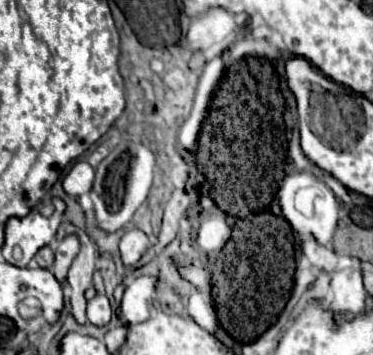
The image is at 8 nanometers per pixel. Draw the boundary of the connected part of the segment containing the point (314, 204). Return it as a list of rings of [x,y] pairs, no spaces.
[[[290,171],[278,191],[278,199],[280,199],[280,207],[282,207],[282,215],[288,219],[288,223],[292,225],[292,229],[302,237],[302,235],[314,235],[318,243],[328,245],[332,241],[336,223],[338,223],[338,211],[340,211],[340,203],[336,199],[336,195],[332,193],[332,189],[320,181],[314,173],[310,171]]]

